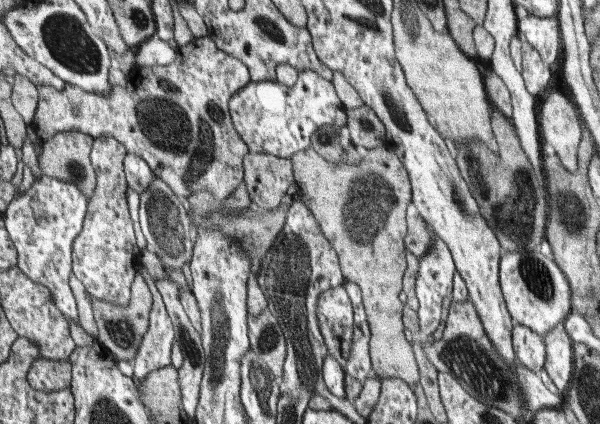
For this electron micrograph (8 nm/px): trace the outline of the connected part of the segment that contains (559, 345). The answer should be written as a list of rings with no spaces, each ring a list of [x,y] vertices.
[[[563,323],[547,333],[545,342],[548,345],[548,363],[545,365],[545,370],[557,386],[558,393],[564,396],[571,387],[573,377],[573,342],[563,329]]]

